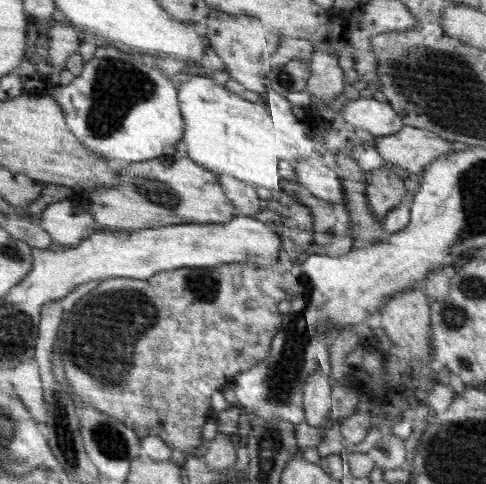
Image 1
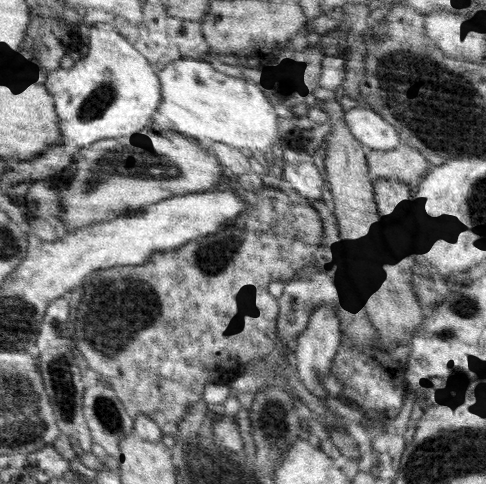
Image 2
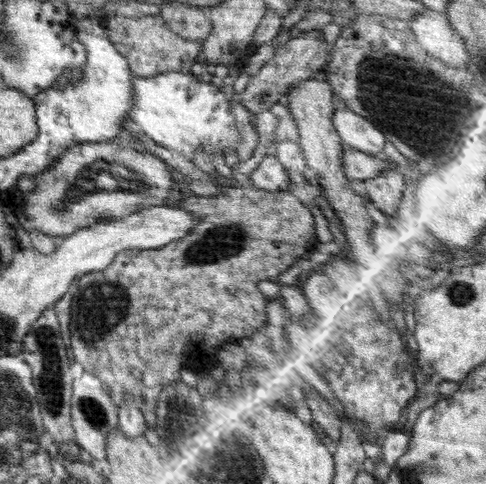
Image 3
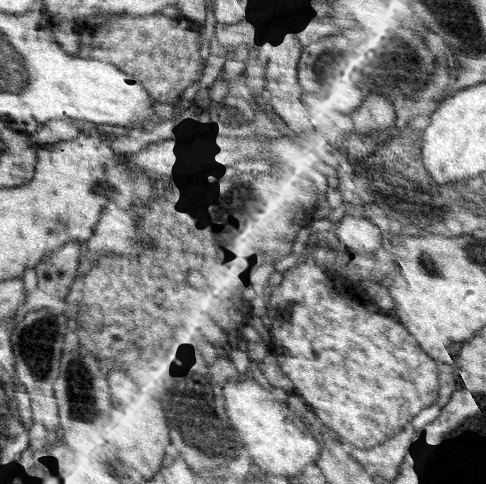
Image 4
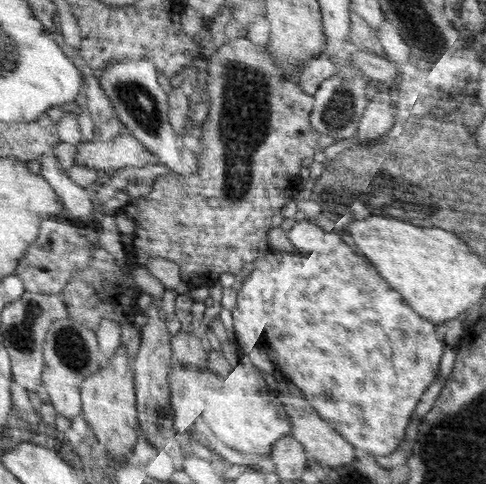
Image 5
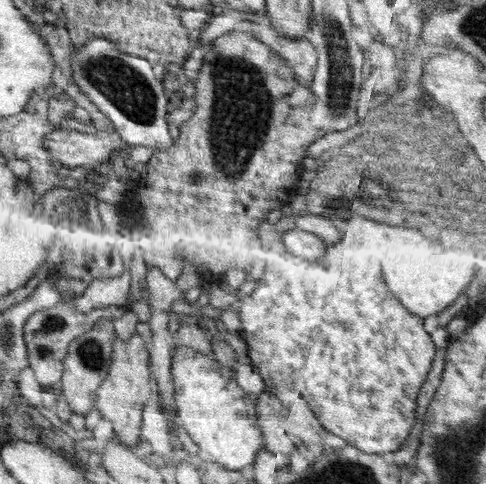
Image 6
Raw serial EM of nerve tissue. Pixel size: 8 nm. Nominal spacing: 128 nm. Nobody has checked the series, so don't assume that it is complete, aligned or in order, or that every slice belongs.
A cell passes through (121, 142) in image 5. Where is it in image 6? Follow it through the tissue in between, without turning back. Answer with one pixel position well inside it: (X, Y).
(77, 150)

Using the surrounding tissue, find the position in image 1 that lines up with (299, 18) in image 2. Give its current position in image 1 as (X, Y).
(294, 3)

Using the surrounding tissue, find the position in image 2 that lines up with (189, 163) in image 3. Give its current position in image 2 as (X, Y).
(199, 140)

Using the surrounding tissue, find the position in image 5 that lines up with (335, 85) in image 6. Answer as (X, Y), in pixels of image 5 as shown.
(338, 92)

